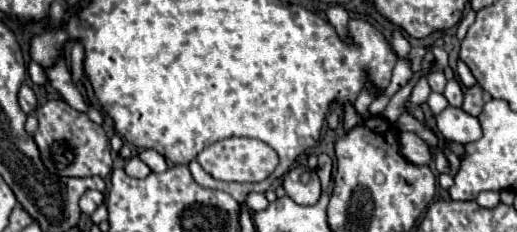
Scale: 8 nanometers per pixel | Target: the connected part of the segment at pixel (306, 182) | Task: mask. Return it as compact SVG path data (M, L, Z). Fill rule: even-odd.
M295 166L293 170L289 170L287 176L283 178L283 188L291 200L303 206L315 204L321 194L319 176L315 170L307 166Z

